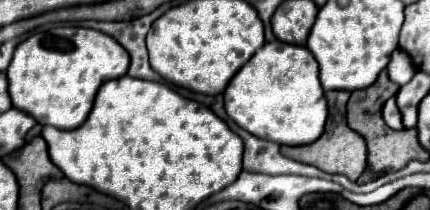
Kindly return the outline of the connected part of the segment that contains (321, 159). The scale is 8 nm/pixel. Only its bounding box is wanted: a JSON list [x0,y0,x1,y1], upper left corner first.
[282,91,368,181]

